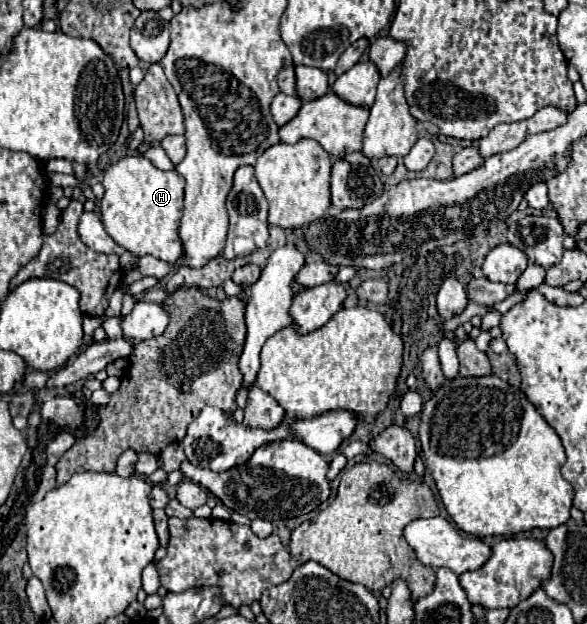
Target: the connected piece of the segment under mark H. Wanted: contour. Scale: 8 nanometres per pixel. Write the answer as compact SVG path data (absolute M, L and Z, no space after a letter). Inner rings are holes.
M126 156L106 168L102 184L106 190L104 198L100 200L102 224L116 244L136 256L150 254L168 264L174 264L184 256L178 236L184 184L176 170L164 172L144 156Z

